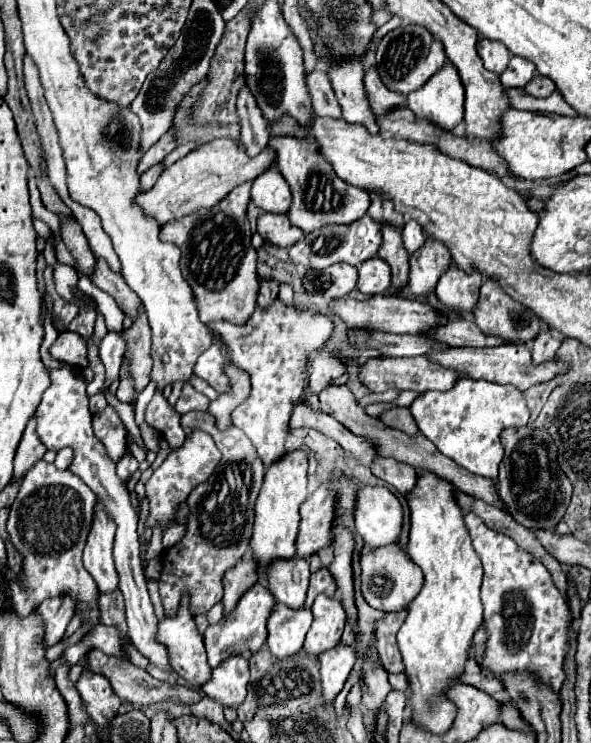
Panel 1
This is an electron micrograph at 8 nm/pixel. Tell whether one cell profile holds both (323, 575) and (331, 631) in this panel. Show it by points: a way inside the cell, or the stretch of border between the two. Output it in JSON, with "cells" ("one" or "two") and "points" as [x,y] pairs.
{"cells":"two","points":[[312,610],[312,605],[314,604],[315,598],[317,596],[337,596]]}

